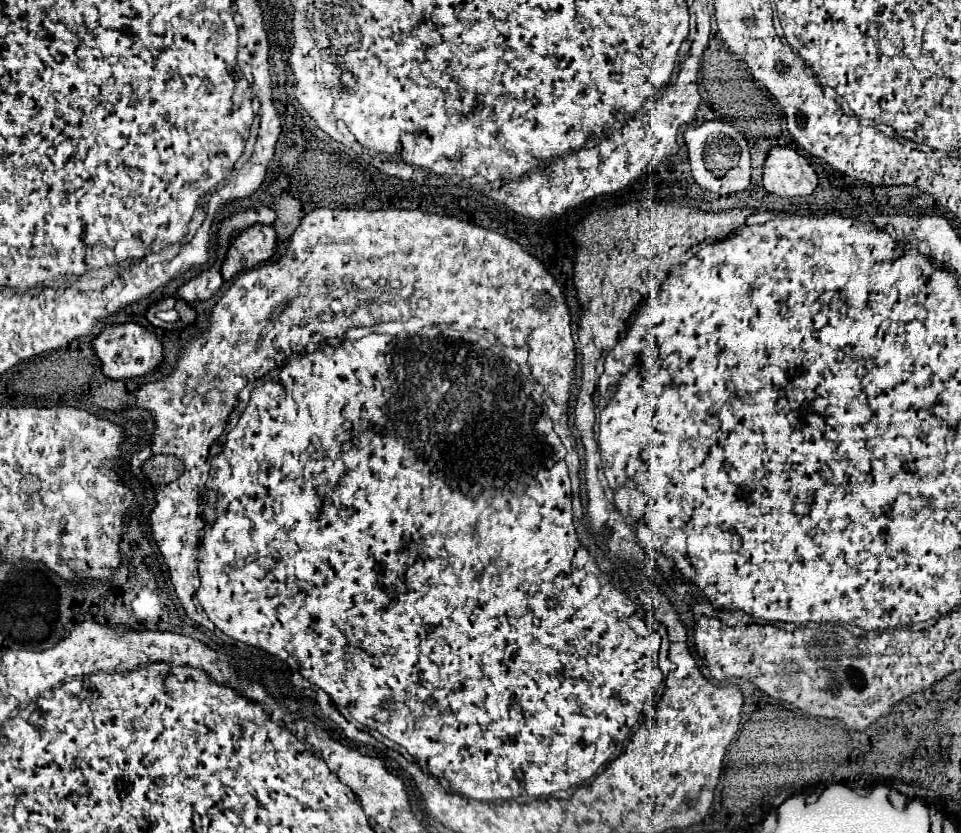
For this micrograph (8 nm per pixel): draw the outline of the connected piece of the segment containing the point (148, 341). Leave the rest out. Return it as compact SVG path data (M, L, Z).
M133 322L103 326L101 332L91 340L91 348L95 356L101 360L103 374L113 380L145 376L147 372L153 372L155 366L163 360L163 346L157 340L157 336Z

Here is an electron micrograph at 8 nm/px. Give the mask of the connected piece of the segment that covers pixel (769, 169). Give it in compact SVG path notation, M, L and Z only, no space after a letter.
M771 148L763 166L763 186L783 198L809 196L817 188L817 174L805 156L791 148Z

